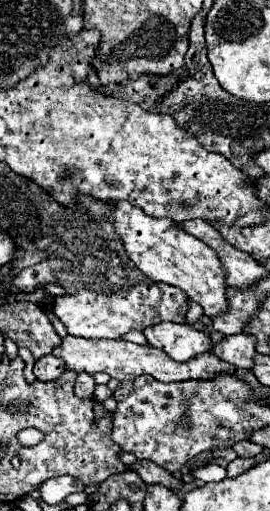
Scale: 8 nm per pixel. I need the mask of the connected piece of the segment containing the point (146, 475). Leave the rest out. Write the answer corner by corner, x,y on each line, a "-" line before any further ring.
137,461
135,465
131,465
129,469
133,471
139,471
139,475
143,477
145,483
149,485
163,485
163,487
171,487
173,491
179,491
183,489
183,481
177,479
175,475
169,475
167,471
163,471
159,465
151,463
151,461

